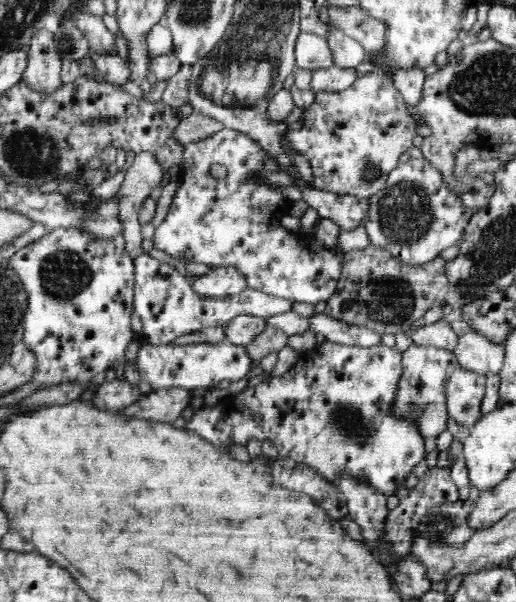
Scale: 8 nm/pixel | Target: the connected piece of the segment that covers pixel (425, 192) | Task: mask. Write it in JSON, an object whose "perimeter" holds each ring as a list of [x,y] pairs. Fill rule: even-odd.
{"perimeter":[[[424,157],[397,163],[384,189],[368,199],[368,206],[364,225],[371,245],[387,250],[407,265],[425,265],[445,248],[457,246],[474,216],[473,210],[463,204],[461,194],[449,187],[445,175]]]}

